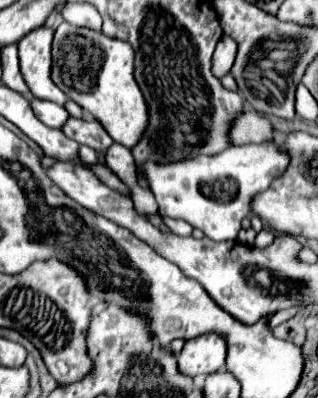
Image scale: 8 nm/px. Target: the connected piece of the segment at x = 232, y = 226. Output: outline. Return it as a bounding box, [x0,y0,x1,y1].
[143,140,291,242]

